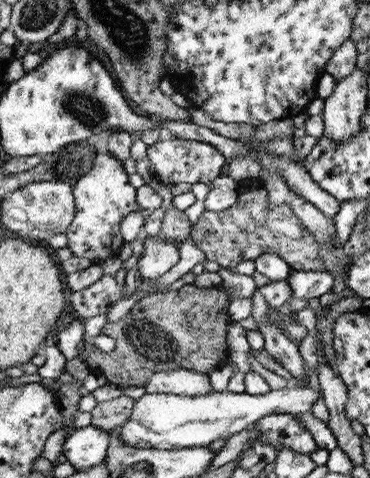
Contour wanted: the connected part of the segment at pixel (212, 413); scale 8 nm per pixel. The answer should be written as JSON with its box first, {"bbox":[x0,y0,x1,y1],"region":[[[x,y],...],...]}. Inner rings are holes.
{"bbox":[119,384,324,449],"region":[[[288,384],[283,389],[269,390],[264,395],[227,390],[196,397],[145,394],[136,400],[129,419],[119,429],[122,439],[137,449],[198,448],[208,446],[217,439],[227,439],[267,416],[311,412],[311,407],[319,399],[324,399],[321,388],[313,389],[311,385],[289,387]]]}

